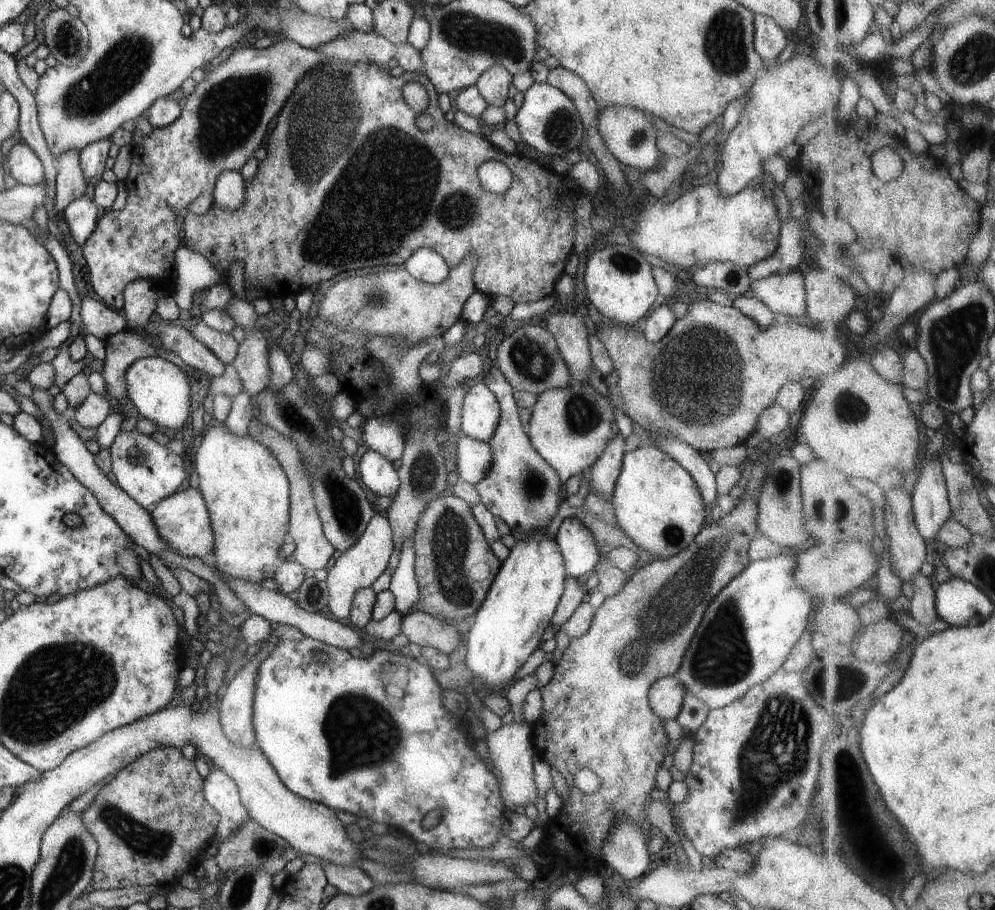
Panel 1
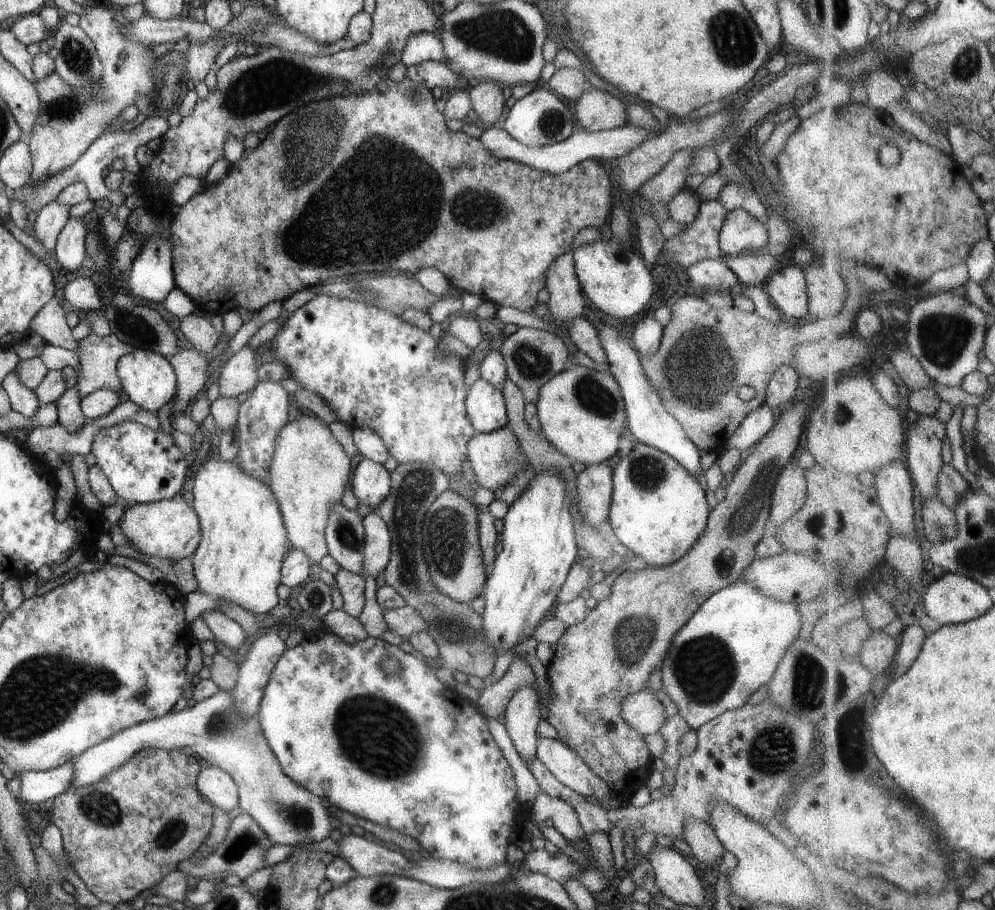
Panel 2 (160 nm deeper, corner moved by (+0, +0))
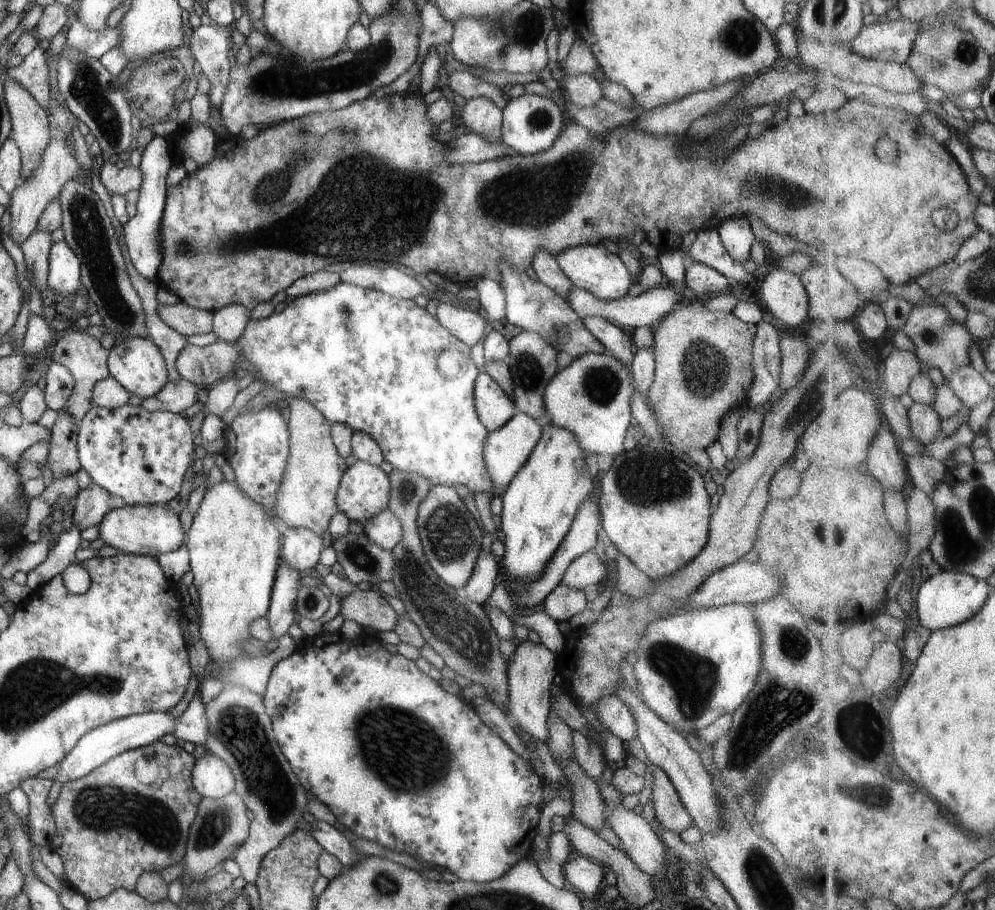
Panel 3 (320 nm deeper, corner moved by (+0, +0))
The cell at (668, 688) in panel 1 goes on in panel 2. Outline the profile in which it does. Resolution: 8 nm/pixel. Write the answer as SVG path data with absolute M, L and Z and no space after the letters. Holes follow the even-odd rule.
M647 688L625 696L619 714L625 724L645 735L658 732L666 721L661 702Z

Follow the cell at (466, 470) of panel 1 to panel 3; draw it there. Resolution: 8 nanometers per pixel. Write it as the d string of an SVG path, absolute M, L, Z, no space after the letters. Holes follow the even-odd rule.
M519 411L502 428L487 434L485 444L483 444L483 464L491 478L493 496L500 497L509 482L513 480L513 476L521 470L523 463L529 458L533 446L541 436L541 427L542 421L535 420Z

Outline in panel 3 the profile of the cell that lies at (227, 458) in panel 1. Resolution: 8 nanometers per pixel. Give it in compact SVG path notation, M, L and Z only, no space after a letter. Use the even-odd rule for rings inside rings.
M219 481L207 488L190 529L185 533L189 570L193 575L192 584L197 591L199 603L199 638L206 648L208 658L219 667L245 656L240 649L241 643L250 637L251 620L266 616L280 556L281 530L270 512L243 494L239 486L233 482Z

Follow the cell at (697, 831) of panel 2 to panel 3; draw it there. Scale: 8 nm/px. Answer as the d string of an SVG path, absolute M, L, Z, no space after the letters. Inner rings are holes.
M649 763L648 766L654 782L650 799L654 802L654 816L662 828L679 833L690 826L690 816L681 804L669 777L653 764Z

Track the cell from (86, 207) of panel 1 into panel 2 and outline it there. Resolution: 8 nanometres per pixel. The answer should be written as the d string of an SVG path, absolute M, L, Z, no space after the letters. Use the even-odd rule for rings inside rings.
M83 216L69 218L57 234L54 252L63 272L75 272L86 263L85 234L87 230L85 230Z

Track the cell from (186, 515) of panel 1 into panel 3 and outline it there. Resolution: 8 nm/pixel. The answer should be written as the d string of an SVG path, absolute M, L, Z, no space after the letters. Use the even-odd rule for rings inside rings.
M118 503L105 516L100 518L96 526L98 529L97 534L101 541L106 542L107 546L111 546L111 548L115 548L121 553L149 555L157 559L159 554L173 552L180 546L182 541L185 542L185 532L181 530L178 517L166 504L125 505Z

